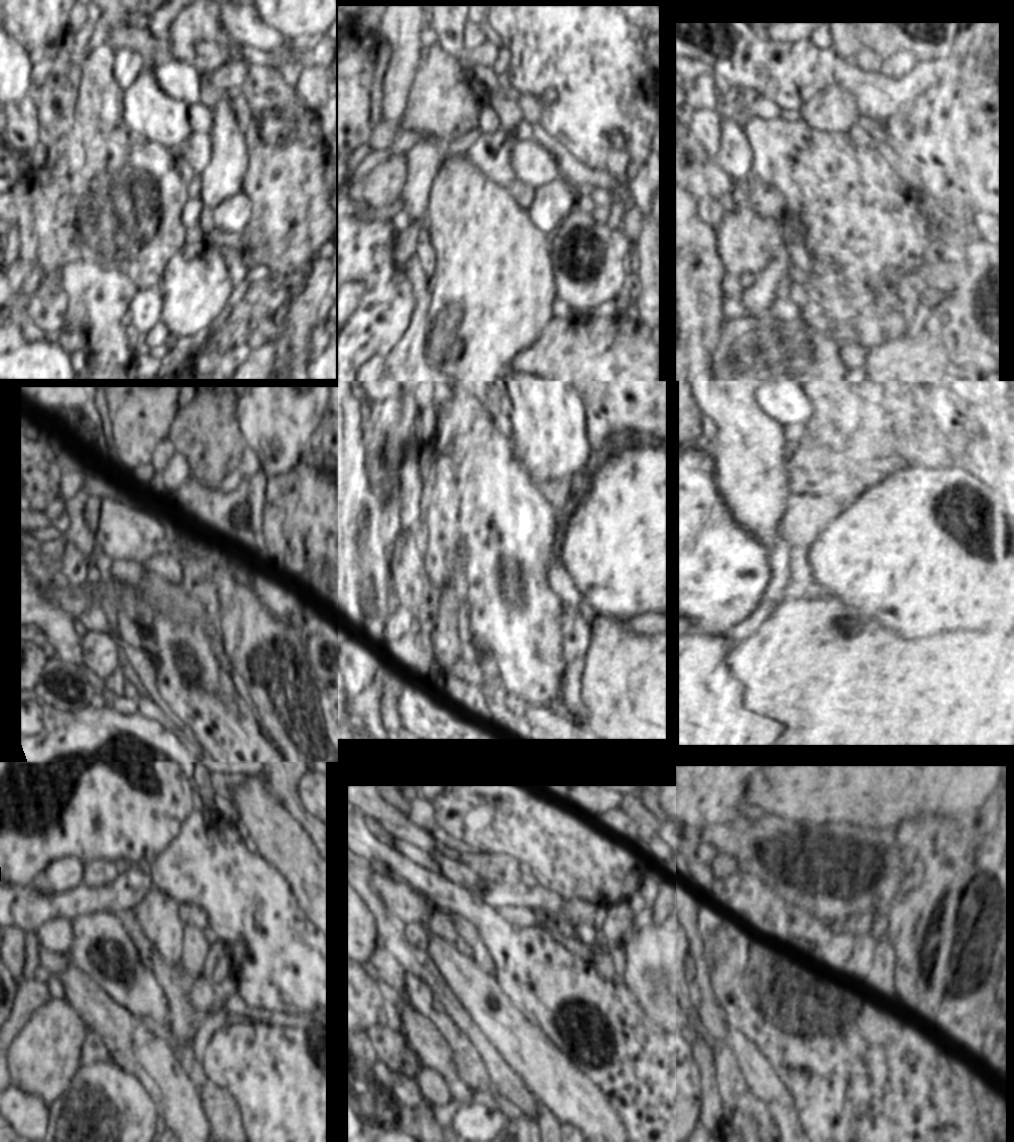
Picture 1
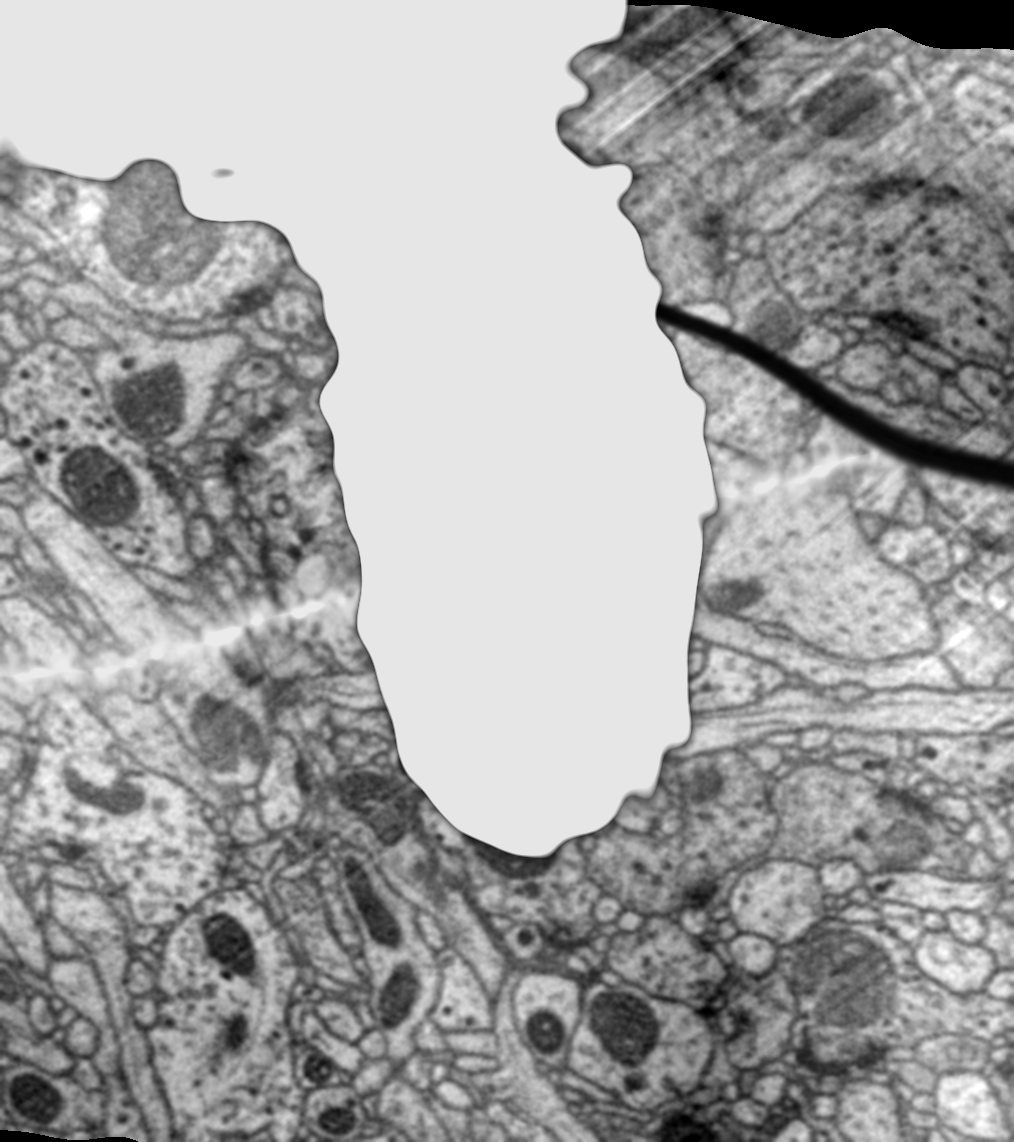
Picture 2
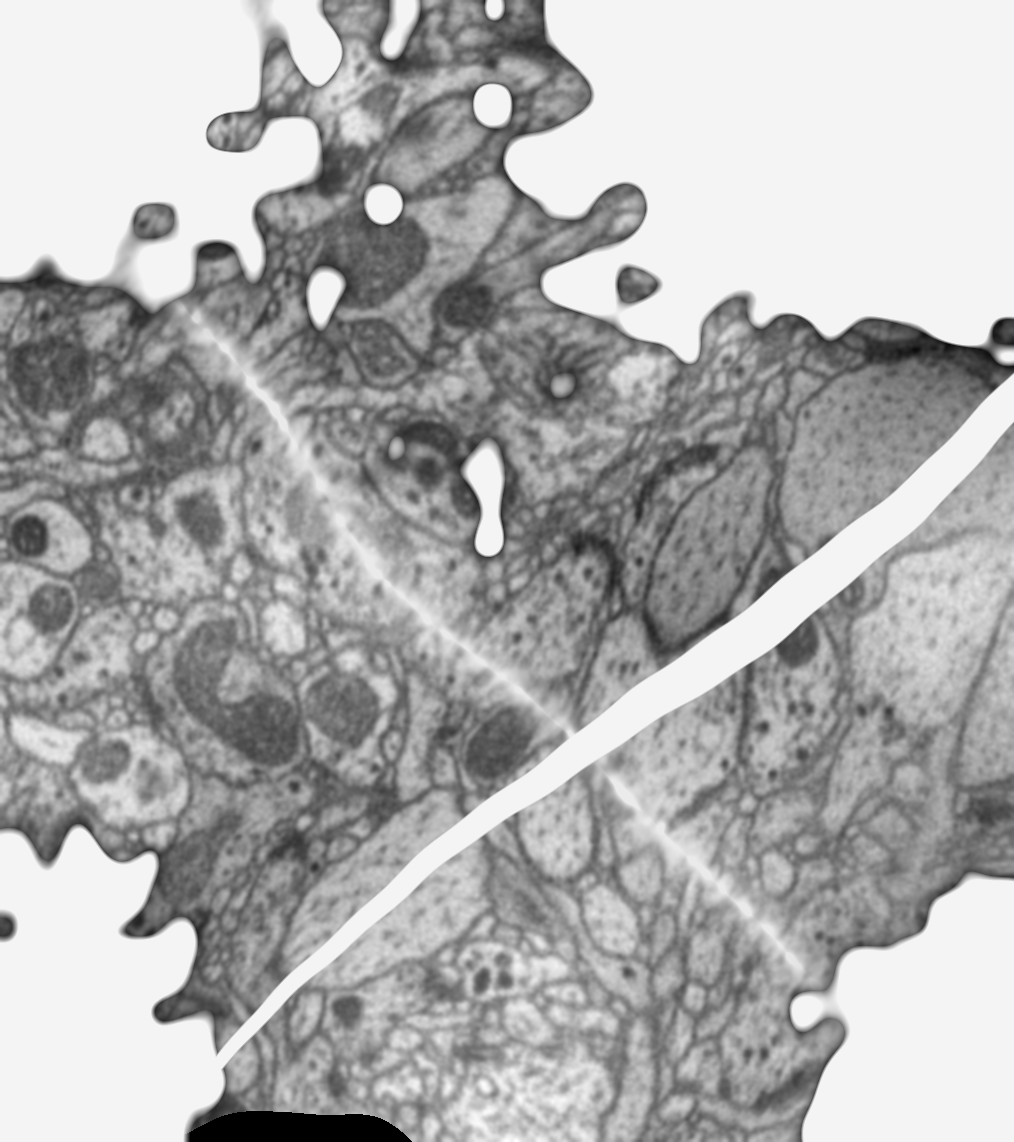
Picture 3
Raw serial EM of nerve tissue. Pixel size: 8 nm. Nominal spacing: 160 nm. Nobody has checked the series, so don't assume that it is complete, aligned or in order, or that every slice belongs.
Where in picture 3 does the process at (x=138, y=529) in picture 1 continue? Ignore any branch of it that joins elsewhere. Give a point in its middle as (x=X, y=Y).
(x=103, y=438)

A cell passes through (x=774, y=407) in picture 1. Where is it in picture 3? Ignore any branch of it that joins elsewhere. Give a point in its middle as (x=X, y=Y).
(x=779, y=875)

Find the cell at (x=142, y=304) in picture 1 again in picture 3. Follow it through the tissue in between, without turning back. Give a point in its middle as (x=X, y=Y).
(x=42, y=740)

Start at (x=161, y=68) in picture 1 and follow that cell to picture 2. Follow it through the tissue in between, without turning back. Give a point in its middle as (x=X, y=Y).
(x=970, y=927)

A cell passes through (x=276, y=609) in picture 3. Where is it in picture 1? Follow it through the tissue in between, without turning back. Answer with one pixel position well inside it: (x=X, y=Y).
(x=283, y=406)

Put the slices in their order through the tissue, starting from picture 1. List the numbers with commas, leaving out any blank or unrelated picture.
1, 2, 3

